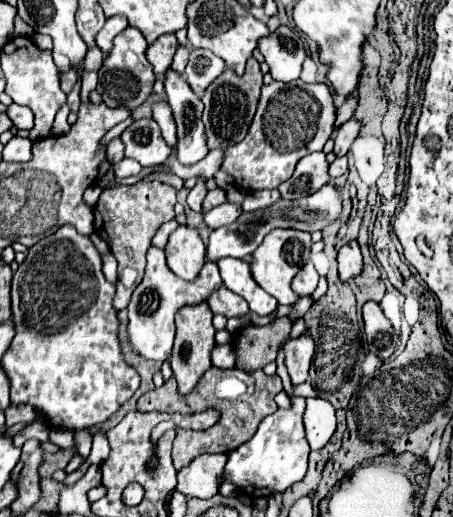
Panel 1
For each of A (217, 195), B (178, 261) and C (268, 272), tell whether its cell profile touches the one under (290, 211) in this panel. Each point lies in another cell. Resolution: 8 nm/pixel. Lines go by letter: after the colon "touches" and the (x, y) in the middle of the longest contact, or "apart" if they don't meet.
A: apart
B: touches (205, 250)
C: touches (282, 228)

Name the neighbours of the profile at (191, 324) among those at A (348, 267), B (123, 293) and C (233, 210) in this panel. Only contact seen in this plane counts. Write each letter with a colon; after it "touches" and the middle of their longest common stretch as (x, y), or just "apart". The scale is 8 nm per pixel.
A: apart
B: apart
C: apart

